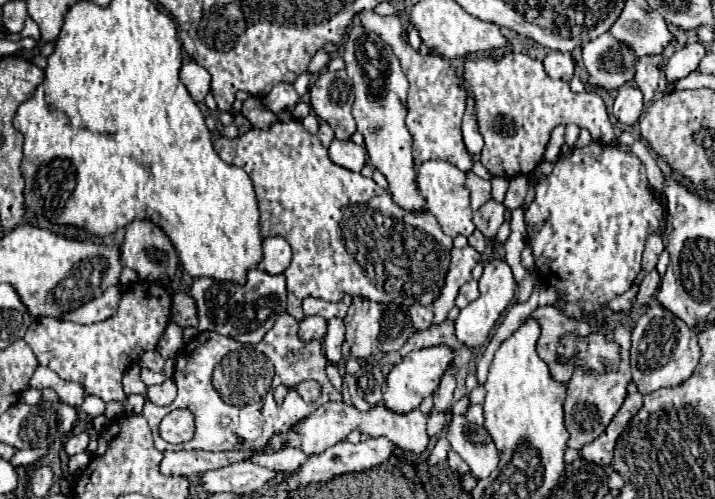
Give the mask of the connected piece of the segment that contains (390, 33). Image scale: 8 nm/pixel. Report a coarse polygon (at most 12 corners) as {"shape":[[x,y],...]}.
{"shape":[[397,16],[361,24],[409,80],[413,158],[473,168],[461,136],[465,86],[437,54],[415,52]]}

